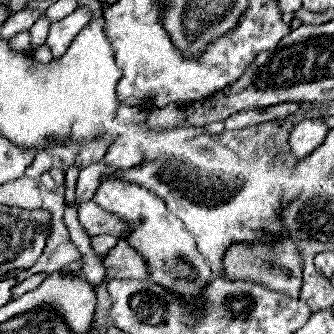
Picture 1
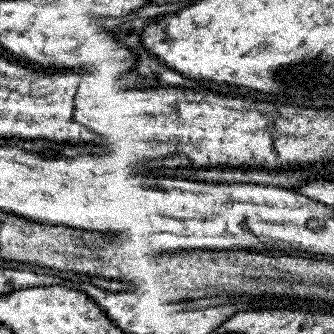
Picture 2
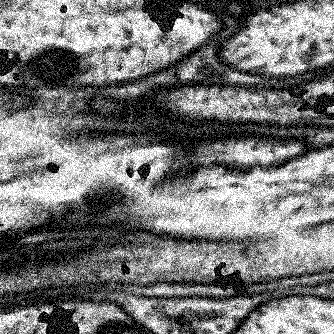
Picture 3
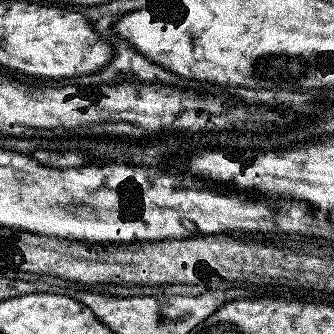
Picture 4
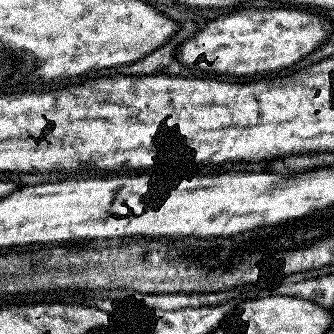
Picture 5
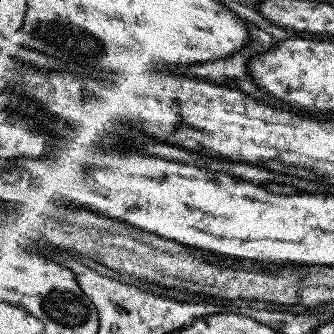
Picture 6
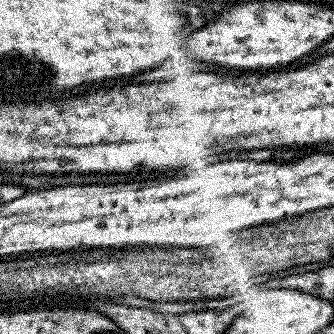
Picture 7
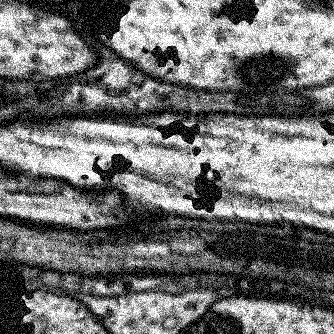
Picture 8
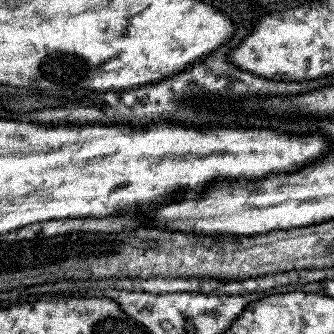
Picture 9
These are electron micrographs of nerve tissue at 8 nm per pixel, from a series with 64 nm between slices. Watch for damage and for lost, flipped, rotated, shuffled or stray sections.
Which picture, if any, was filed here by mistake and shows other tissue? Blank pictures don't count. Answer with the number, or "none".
1

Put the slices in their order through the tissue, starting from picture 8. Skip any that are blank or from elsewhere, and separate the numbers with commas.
8, 9, 3, 4, 6, 2, 7, 5

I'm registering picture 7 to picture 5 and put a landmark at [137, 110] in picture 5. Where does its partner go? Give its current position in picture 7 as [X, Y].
[140, 117]

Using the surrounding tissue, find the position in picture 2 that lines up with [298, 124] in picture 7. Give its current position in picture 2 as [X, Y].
[29, 122]

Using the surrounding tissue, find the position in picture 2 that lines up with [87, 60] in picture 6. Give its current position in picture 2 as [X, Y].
[275, 91]

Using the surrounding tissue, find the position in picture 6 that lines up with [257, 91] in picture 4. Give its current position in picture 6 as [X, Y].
[100, 74]

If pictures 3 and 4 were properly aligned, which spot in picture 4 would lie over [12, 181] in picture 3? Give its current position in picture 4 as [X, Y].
[328, 178]

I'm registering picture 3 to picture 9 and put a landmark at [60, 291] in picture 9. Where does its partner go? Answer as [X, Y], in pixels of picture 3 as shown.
[67, 294]

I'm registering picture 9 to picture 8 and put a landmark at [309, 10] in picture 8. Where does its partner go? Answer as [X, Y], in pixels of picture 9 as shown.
[24, 10]

